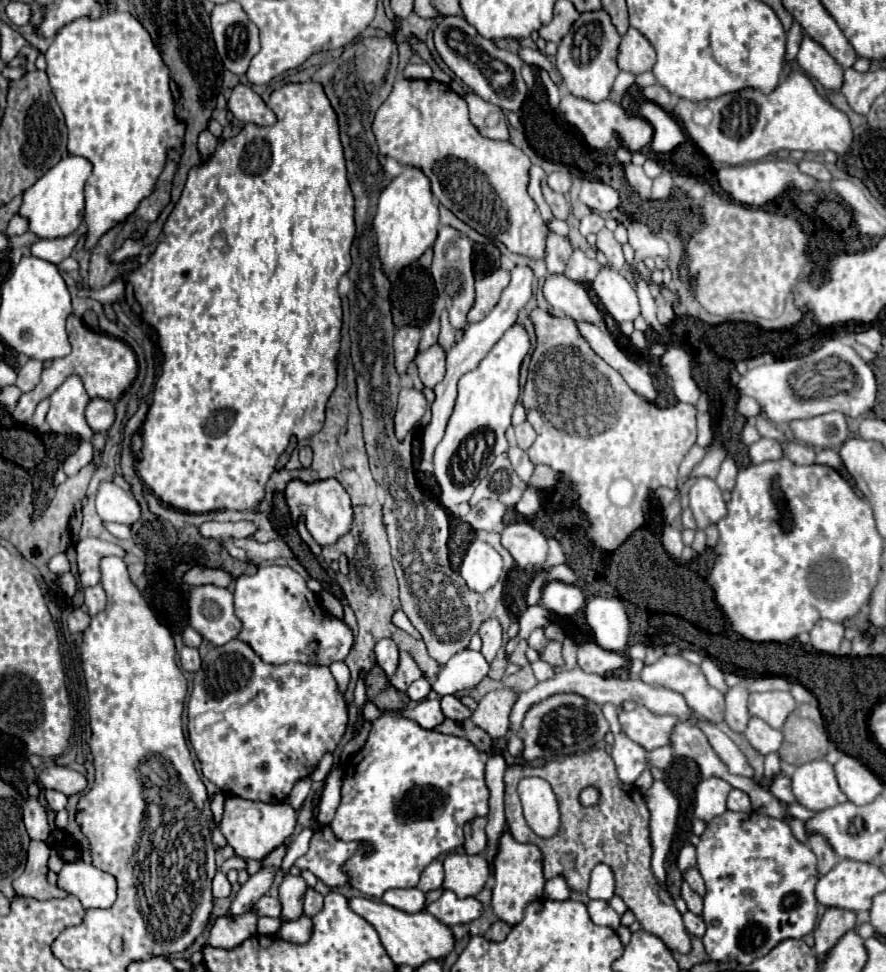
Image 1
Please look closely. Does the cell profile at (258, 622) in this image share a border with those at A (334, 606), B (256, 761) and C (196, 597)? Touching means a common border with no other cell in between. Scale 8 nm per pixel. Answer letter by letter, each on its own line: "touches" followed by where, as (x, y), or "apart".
A: touches (326, 610)
B: touches (275, 663)
C: touches (236, 615)

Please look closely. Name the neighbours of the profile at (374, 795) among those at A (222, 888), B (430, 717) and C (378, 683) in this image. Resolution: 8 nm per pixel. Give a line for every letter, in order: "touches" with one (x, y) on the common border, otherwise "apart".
A: apart
B: touches (415, 722)
C: touches (391, 711)

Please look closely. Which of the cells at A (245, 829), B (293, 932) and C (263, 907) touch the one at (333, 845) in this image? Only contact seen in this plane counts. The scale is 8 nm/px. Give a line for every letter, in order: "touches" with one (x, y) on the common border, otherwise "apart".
A: apart
B: apart
C: apart

